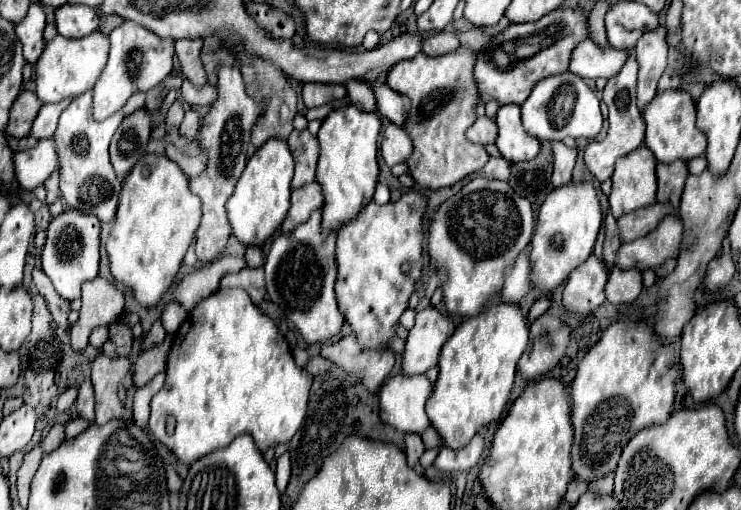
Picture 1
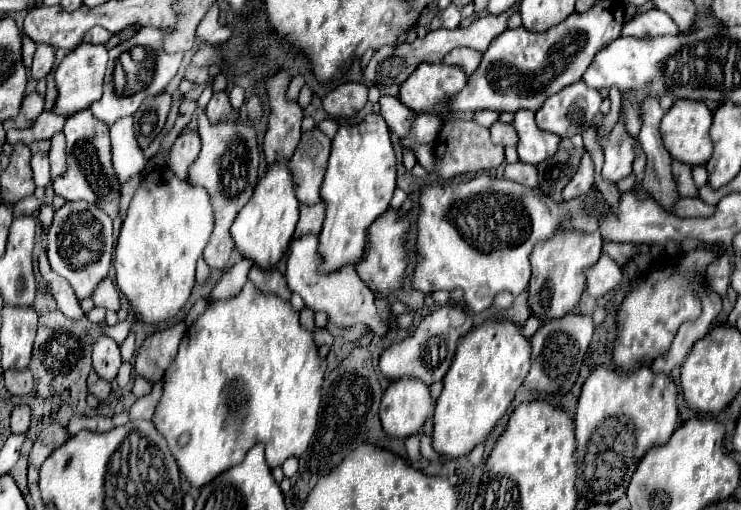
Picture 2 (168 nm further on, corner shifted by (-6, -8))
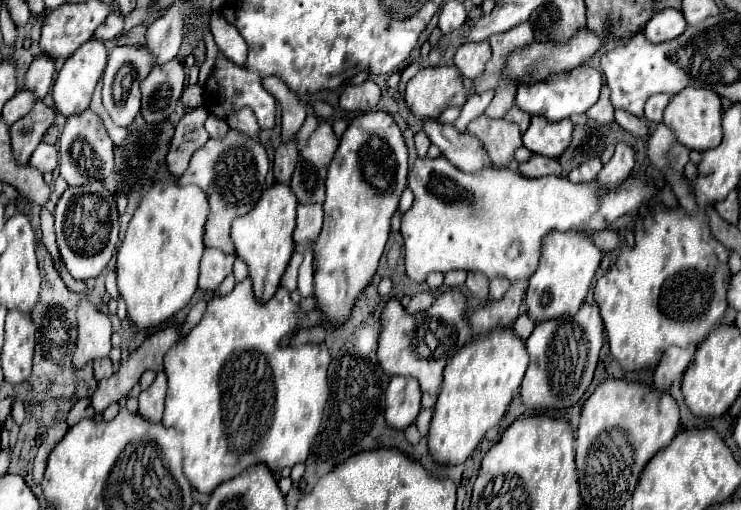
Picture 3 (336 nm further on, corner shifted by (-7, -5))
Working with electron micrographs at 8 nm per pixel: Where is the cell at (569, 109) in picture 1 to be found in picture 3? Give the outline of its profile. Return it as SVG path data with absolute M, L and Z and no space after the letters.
M580 67L580 71L572 71L572 75L552 75L555 78L548 78L540 81L540 87L528 87L528 91L518 91L514 105L530 115L542 115L548 121L562 121L570 119L572 115L586 113L600 97L602 89L602 75L600 71L588 67Z

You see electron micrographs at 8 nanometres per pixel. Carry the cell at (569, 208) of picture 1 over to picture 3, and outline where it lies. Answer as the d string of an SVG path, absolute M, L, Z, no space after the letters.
M554 231L554 233L546 235L542 241L542 255L540 255L538 269L530 277L530 283L526 289L528 315L536 323L556 319L564 313L574 315L588 295L590 283L600 265L600 257L602 257L602 253L594 245L590 233L582 233L582 231L556 233Z

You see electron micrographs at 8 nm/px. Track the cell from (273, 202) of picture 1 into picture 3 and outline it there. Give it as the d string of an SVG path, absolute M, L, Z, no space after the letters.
M274 183L264 191L264 195L258 199L256 207L248 215L232 221L232 241L236 245L236 255L248 265L254 295L258 301L268 301L276 293L280 277L292 257L292 231L296 223L296 207L298 199L296 195L292 195L292 189L284 183Z

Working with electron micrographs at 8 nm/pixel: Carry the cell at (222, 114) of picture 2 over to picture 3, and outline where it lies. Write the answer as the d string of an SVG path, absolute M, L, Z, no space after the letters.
M248 107L236 111L232 117L226 117L226 123L228 123L228 127L232 127L232 129L236 129L236 131L242 131L242 133L254 137L254 139L258 137L260 127L258 127L256 117L252 115L252 111L250 111Z

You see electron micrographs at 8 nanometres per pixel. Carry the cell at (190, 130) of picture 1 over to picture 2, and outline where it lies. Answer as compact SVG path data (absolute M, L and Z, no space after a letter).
M183 132L173 148L169 150L169 170L179 178L187 178L187 168L195 162L197 154L201 150L201 138L197 132Z

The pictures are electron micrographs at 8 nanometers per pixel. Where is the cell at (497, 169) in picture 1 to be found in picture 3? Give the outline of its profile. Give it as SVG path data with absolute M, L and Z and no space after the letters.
M532 155L528 161L520 163L520 175L524 177L544 177L544 175L560 175L560 163L556 159L544 155Z

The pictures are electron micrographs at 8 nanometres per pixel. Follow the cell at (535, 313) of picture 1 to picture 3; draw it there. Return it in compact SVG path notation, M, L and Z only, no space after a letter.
M520 315L520 317L516 319L516 323L514 323L514 331L516 331L522 339L528 339L530 333L534 331L534 327L536 327L536 323L534 323L528 315Z

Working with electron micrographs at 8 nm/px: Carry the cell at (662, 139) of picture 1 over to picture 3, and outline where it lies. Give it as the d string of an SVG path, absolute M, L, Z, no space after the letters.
M688 87L688 89L680 91L680 95L674 95L670 99L670 103L664 111L662 123L676 133L680 145L684 145L690 151L704 153L704 151L720 145L720 139L722 139L720 117L722 117L722 105L720 105L720 97L714 91Z

